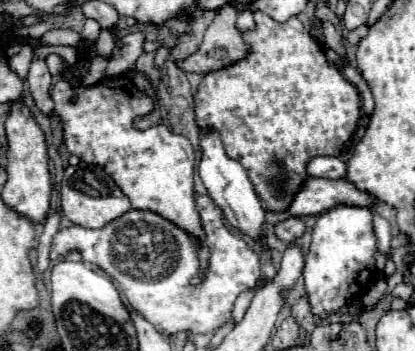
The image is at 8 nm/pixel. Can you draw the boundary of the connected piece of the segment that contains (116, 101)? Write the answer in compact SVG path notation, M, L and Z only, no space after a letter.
M120 75L84 87L72 87L72 83L60 79L54 83L50 97L54 101L54 115L62 125L64 143L72 155L78 155L86 163L100 165L130 199L134 209L156 211L184 231L204 239L194 201L192 145L186 137L174 135L164 125L144 131L134 127L136 117L152 113L154 101L132 83L132 77Z

